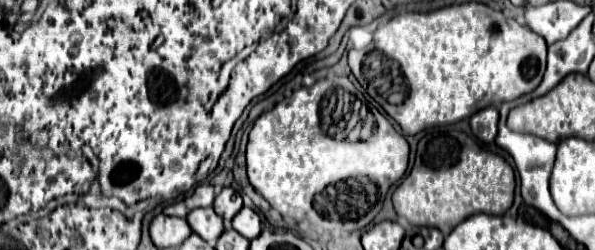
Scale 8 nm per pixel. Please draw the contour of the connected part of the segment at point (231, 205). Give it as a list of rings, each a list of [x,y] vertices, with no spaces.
[[[226,187],[226,189],[222,189],[222,193],[220,193],[220,195],[216,195],[214,211],[224,219],[226,227],[230,225],[232,217],[234,217],[240,209],[242,209],[242,197],[240,197],[234,189]]]

